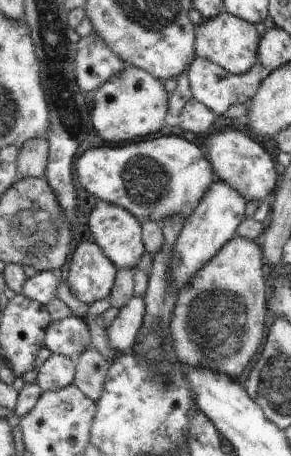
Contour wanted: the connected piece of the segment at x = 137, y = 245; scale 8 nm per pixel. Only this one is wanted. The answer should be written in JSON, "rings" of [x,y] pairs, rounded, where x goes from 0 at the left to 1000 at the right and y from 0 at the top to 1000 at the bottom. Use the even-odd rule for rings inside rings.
{"rings":[[[330,441],[309,471],[302,471],[302,500],[323,535],[344,546],[344,553],[385,583],[412,592],[457,592],[471,586],[481,564],[495,553],[485,533],[485,493],[474,485],[436,467],[426,458]]]}

